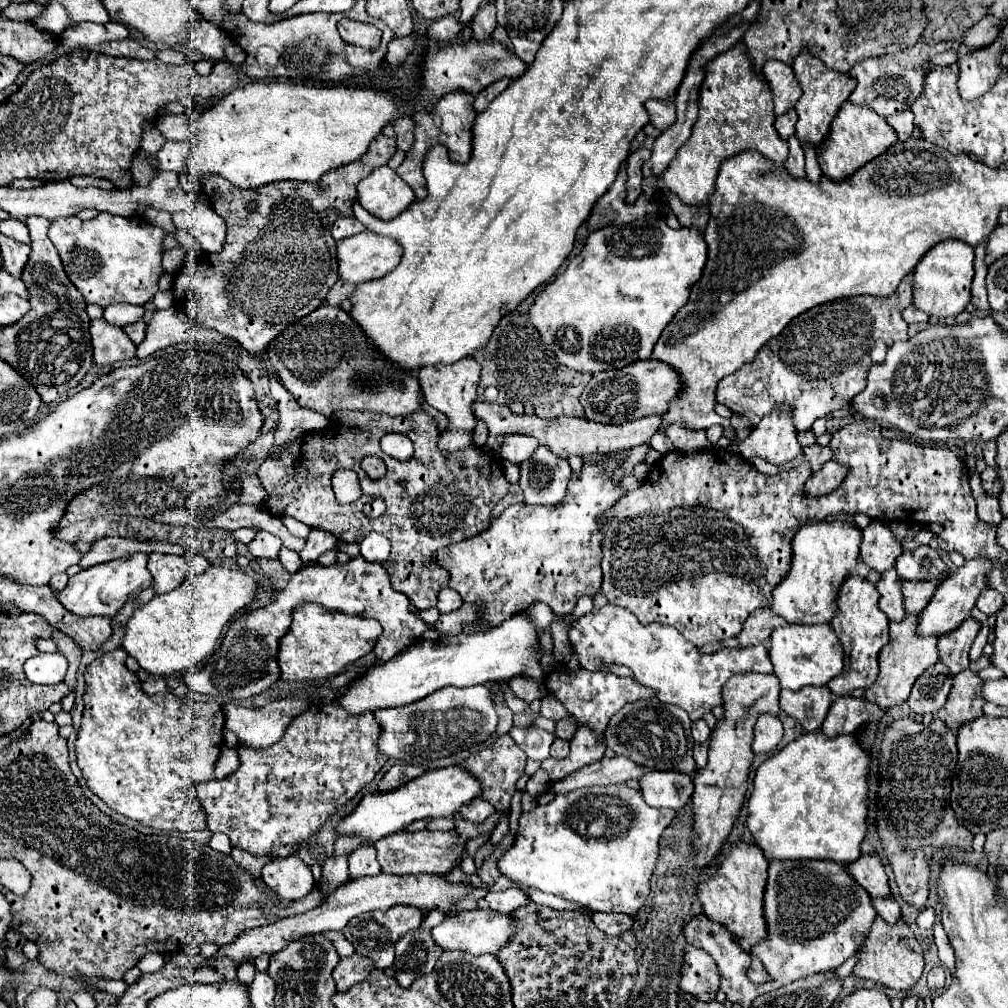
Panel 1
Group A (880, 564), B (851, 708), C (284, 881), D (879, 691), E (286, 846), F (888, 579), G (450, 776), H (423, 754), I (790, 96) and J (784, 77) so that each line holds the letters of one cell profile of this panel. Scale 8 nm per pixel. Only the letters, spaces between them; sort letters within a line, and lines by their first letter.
A
B
C
D
E
F
G
H
I J

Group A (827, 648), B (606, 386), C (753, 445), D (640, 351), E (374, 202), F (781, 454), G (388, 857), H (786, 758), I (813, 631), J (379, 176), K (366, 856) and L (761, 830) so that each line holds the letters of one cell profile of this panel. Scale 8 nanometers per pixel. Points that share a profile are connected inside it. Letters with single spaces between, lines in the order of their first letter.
A I
B
C F
D
E J
G
H L
K

